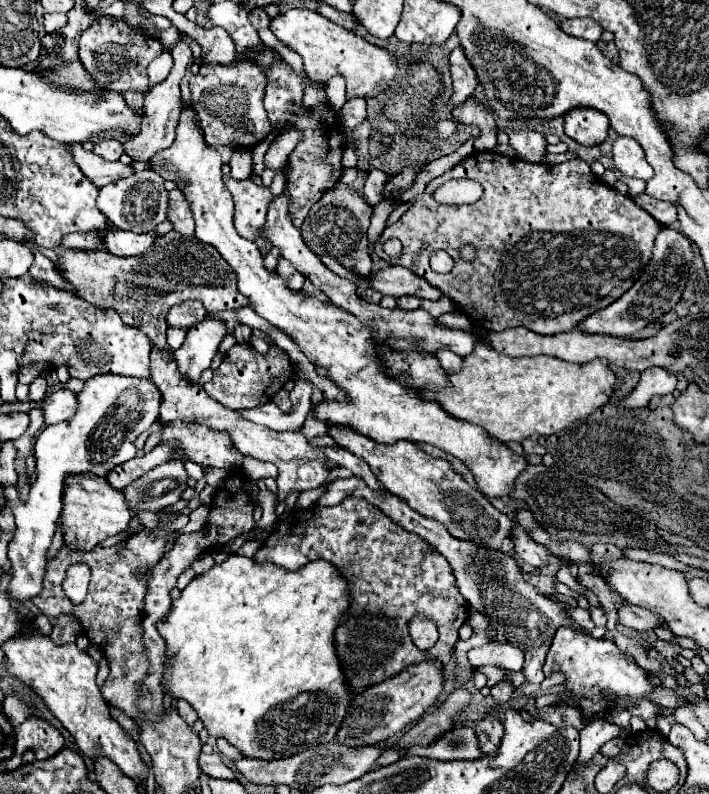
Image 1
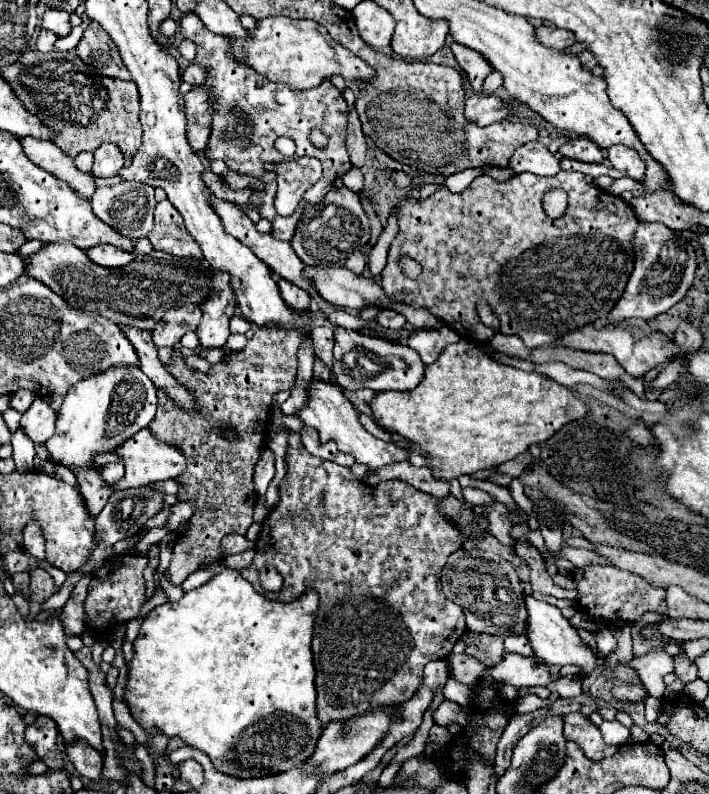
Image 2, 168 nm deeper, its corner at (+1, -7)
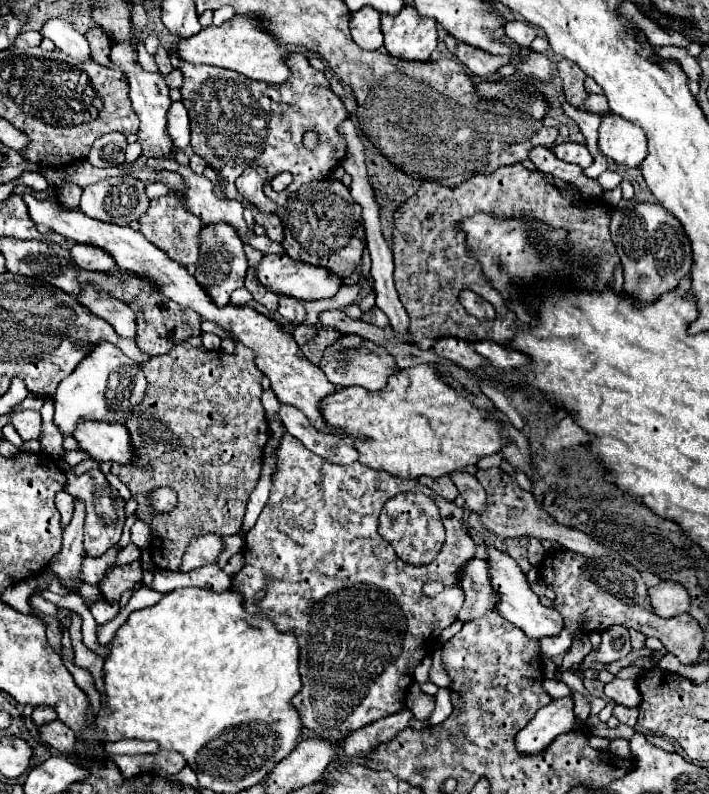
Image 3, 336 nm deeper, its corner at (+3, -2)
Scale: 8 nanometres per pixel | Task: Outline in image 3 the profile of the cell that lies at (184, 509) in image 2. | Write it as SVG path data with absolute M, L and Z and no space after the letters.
M135 521L131 527L131 543L139 549L145 549L151 541L151 529L143 521Z

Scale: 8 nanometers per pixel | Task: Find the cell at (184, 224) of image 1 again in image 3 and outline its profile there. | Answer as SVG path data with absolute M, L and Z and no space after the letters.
M163 195L157 199L149 201L149 211L145 211L145 215L141 215L139 223L139 231L141 235L153 243L155 247L159 247L161 251L165 251L169 255L169 259L181 263L183 267L191 267L197 263L199 253L197 253L197 245L199 245L199 231L203 227L203 221L199 217L195 217L193 213L189 213L175 195Z

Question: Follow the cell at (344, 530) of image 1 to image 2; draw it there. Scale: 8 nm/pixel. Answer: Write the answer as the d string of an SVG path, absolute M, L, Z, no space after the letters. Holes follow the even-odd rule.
M291 432L291 436L289 436L287 464L289 464L289 474L283 478L283 482L279 486L281 500L263 522L263 528L261 528L261 534L259 534L257 546L255 546L255 552L257 552L255 560L251 562L249 568L245 568L241 572L253 584L253 588L259 590L261 594L265 594L269 600L293 600L293 598L301 596L305 588L311 588L311 580L313 580L313 588L319 592L319 612L317 612L315 638L313 638L313 656L315 656L315 670L317 670L315 684L317 684L317 694L319 694L317 696L317 714L323 722L345 720L345 718L353 718L353 716L363 714L363 710L373 710L373 708L389 706L389 704L401 704L401 702L409 700L419 690L419 686L423 682L423 666L429 660L441 660L447 654L451 654L455 642L467 630L463 608L459 608L457 604L447 600L443 596L441 584L439 584L439 572L443 570L443 566L447 562L447 554L461 548L465 540L459 534L459 530L453 524L447 524L447 520L437 512L437 508L435 508L437 500L433 496L421 492L421 490L415 490L411 484L407 484L403 480L381 482L381 484L377 484L375 494L371 494L371 492L367 492L365 484L351 474L349 468L337 466L335 462L325 462L325 460L311 456L303 448L301 436L297 432ZM265 566L273 566L283 576L283 588L279 592L269 592L269 590L261 588L259 570Z

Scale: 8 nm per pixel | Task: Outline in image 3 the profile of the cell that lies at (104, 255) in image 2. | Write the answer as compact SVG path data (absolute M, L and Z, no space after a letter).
M71 245L69 249L71 259L77 263L77 267L85 271L99 271L99 273L115 273L117 267L111 259L111 255L105 255L105 251L89 245Z

